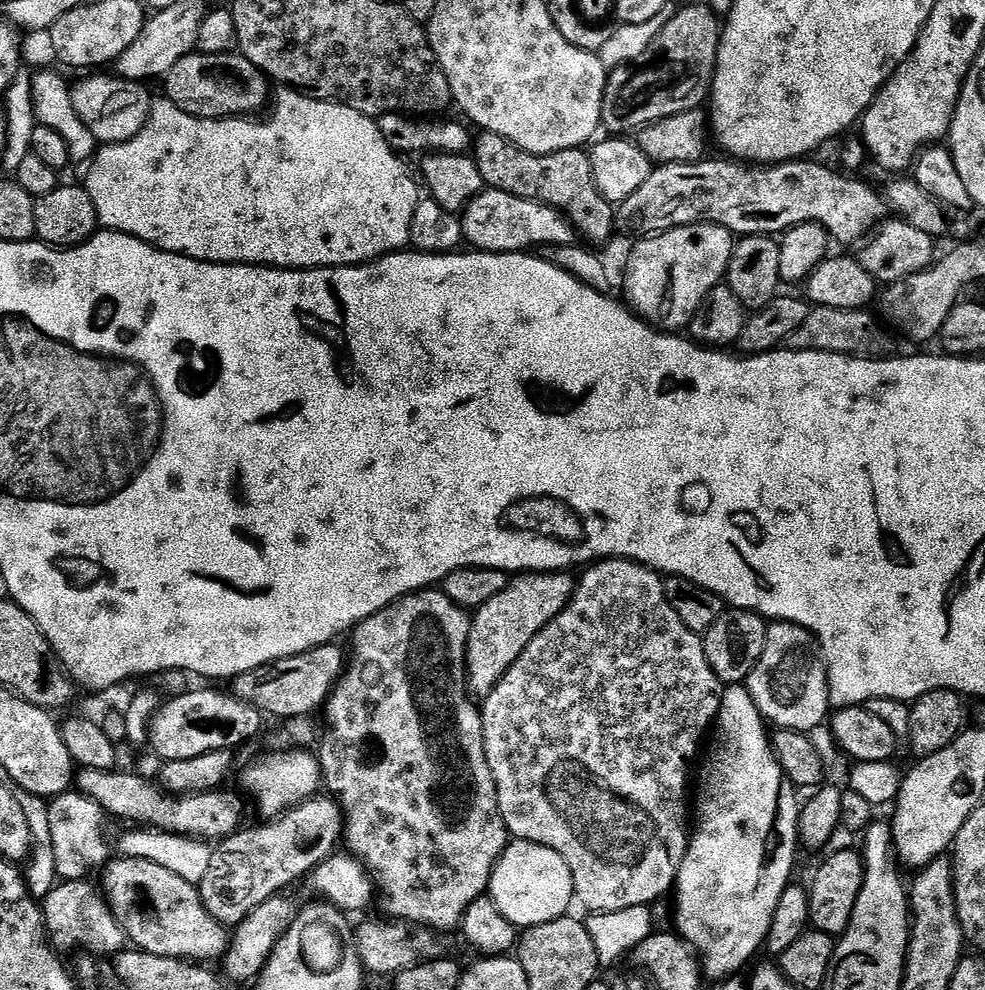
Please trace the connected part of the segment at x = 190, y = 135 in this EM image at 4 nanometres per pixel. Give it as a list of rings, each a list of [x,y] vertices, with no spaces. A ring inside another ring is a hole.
[[[280,86],[275,89],[274,99],[270,104],[270,109],[271,108],[272,113],[270,113],[265,120],[256,120],[260,118],[253,118],[248,114],[224,116],[221,120],[215,120],[214,118],[202,118],[201,116],[186,114],[178,106],[174,106],[174,102],[170,102],[167,98],[153,99],[152,113],[148,115],[148,121],[144,129],[134,138],[130,138],[121,144],[103,145],[103,147],[96,152],[94,159],[91,161],[90,167],[92,166],[92,169],[88,172],[86,187],[90,194],[90,198],[94,198],[94,210],[98,210],[100,224],[109,232],[130,234],[142,242],[153,244],[155,248],[161,248],[164,252],[173,252],[179,256],[189,256],[195,260],[210,262],[211,264],[262,264],[269,268],[341,268],[344,264],[367,264],[369,260],[374,260],[377,256],[383,256],[390,252],[407,249],[412,238],[412,218],[414,216],[414,210],[416,209],[416,203],[422,199],[422,192],[416,189],[416,180],[408,173],[407,166],[400,161],[403,159],[401,159],[396,151],[388,145],[386,138],[380,133],[379,123],[377,123],[373,117],[362,114],[350,106],[337,104],[335,100],[316,100],[313,96],[306,96],[303,92],[297,92],[296,89],[287,86]]]

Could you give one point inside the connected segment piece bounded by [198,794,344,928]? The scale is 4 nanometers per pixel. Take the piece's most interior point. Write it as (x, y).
(246, 869)

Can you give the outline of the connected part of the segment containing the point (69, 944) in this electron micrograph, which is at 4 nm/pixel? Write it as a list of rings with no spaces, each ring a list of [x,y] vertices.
[[[89,879],[65,880],[57,883],[42,900],[44,910],[44,926],[48,930],[51,943],[57,949],[64,948],[91,948],[91,953],[103,956],[119,955],[128,946],[128,939],[124,928],[117,922],[104,898],[101,889],[91,883]]]

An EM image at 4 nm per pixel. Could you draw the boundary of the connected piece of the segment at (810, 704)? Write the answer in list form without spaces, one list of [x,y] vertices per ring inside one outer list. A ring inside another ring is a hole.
[[[772,622],[767,625],[764,649],[752,667],[746,687],[760,715],[780,730],[811,733],[812,728],[823,723],[830,710],[828,677],[814,651],[814,637],[797,624]]]

